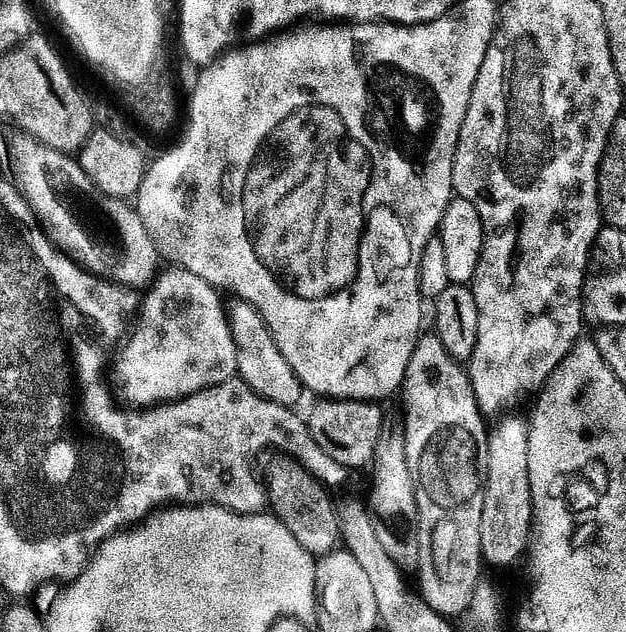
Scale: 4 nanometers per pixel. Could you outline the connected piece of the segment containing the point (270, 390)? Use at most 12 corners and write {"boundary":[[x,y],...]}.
{"boundary":[[247,298],[226,305],[238,375],[278,404],[301,385],[265,317]]}

